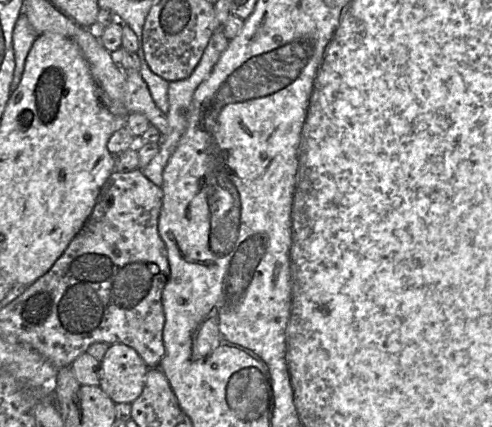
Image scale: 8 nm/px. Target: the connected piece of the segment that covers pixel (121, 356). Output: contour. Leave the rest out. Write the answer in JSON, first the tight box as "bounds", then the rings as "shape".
{"bounds":[100,343,149,403],"shape":[[[115,343],[109,345],[100,362],[100,388],[116,403],[132,403],[140,396],[149,368],[133,348]]]}

